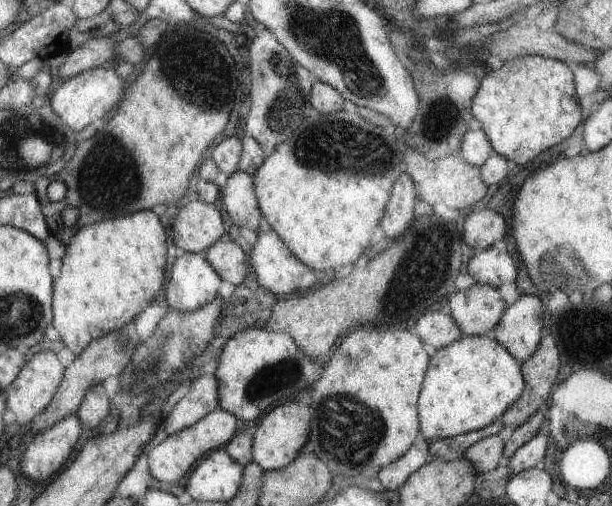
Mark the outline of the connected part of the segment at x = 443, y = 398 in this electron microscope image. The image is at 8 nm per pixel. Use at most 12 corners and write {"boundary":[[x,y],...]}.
{"boundary":[[494,339],[436,349],[416,410],[425,440],[479,430],[523,391]]}

